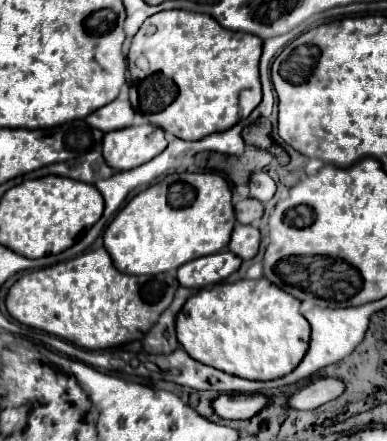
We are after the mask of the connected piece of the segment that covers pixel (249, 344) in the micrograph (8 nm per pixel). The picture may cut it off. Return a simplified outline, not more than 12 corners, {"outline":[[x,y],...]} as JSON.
{"outline":[[260,278],[198,290],[184,350],[248,380],[290,374],[310,324]]}

